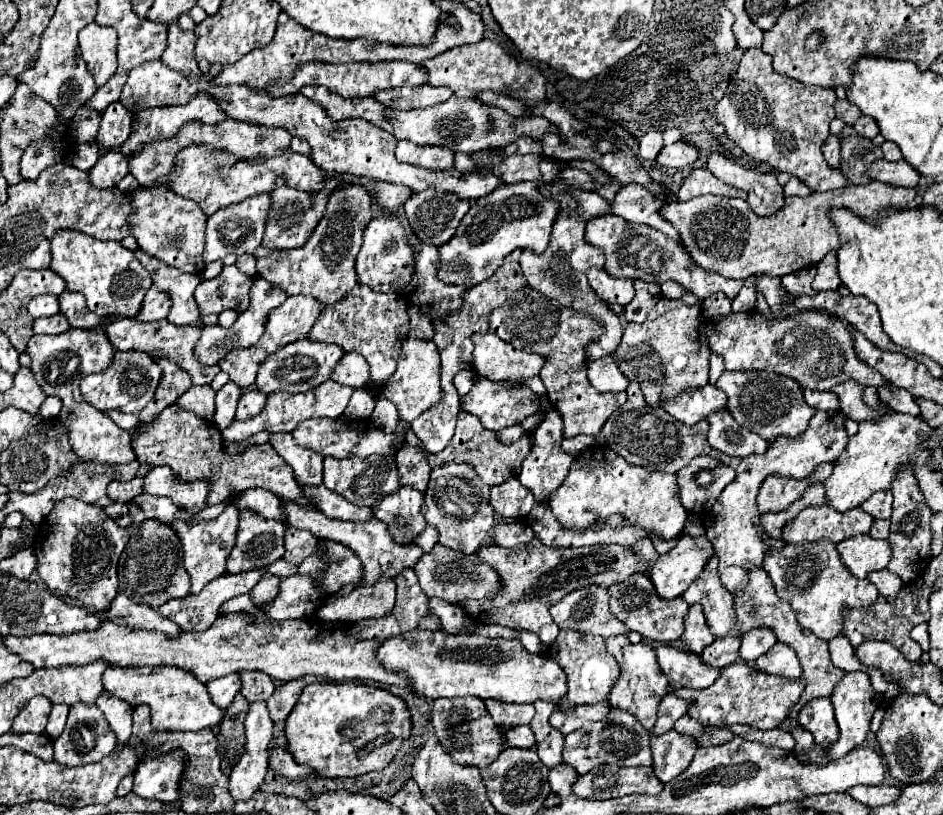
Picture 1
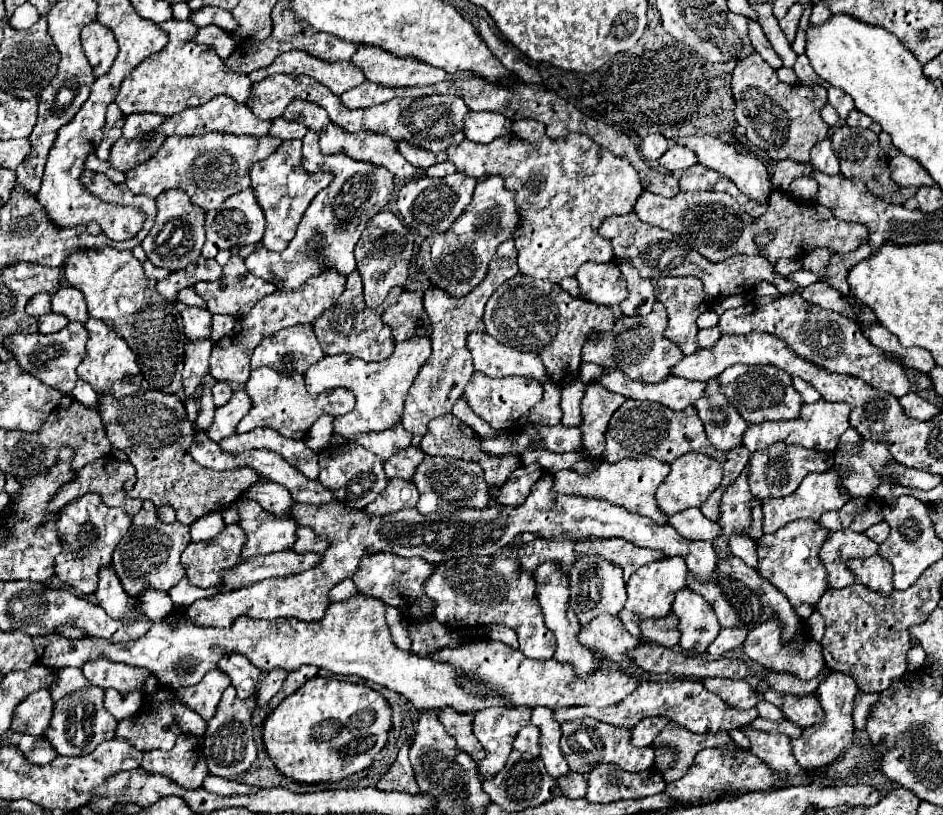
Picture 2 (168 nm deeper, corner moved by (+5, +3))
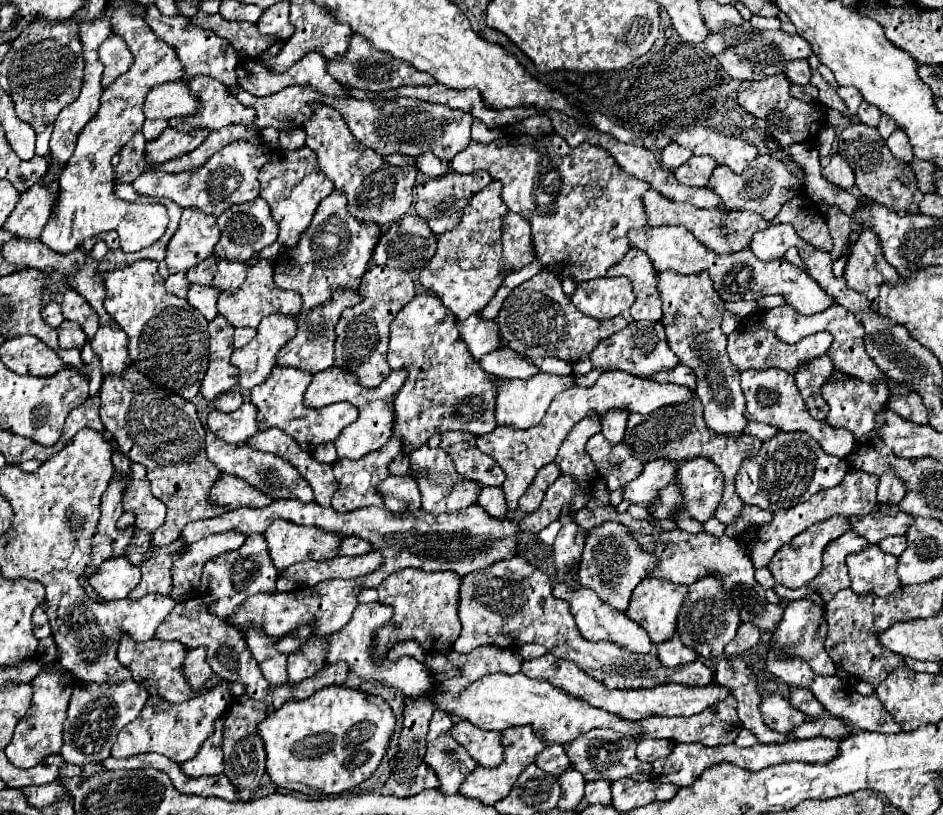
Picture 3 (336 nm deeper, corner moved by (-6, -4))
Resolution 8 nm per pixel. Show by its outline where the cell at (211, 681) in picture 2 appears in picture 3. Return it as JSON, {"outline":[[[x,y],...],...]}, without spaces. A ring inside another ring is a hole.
{"outline":[[[224,683],[184,703],[168,703],[160,695],[150,697],[144,709],[140,711],[140,715],[120,731],[112,747],[112,757],[122,759],[140,753],[160,753],[172,759],[174,763],[184,763],[192,759],[200,751],[202,743],[212,735],[212,727],[216,719],[224,715],[230,701],[232,697],[228,695],[228,687],[224,687]]]}

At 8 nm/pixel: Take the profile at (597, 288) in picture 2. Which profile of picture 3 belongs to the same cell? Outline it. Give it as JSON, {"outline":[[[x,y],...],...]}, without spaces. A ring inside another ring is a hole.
{"outline":[[[600,277],[588,283],[578,283],[570,295],[576,309],[596,319],[612,319],[632,307],[632,287],[628,279]]]}

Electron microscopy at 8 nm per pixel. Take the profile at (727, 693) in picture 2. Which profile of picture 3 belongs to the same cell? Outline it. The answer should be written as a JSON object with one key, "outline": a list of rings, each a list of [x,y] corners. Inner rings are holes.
{"outline":[[[772,693],[768,697],[762,699],[760,703],[760,709],[762,709],[762,717],[764,717],[764,723],[776,731],[776,733],[782,733],[782,735],[790,735],[794,731],[794,727],[802,725],[808,721],[808,717],[794,709],[782,695],[778,693]]]}

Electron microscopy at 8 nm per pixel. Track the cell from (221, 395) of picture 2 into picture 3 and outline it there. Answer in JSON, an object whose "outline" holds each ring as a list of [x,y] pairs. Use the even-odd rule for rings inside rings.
{"outline":[[[238,389],[228,391],[228,393],[222,393],[220,397],[214,399],[214,407],[218,411],[236,411],[242,403],[244,403],[244,397],[242,397],[242,393]]]}

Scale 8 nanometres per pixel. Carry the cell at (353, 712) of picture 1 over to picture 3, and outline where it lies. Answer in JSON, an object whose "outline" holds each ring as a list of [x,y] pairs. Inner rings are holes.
{"outline":[[[332,685],[270,713],[258,725],[258,735],[266,749],[266,773],[276,787],[302,791],[302,785],[308,785],[326,795],[338,795],[376,771],[394,727],[396,717],[382,697]]]}

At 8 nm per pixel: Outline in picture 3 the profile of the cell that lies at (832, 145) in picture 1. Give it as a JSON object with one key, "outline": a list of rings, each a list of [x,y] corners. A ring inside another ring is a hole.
{"outline":[[[834,155],[826,167],[822,169],[822,175],[830,181],[830,183],[836,183],[838,187],[842,189],[852,189],[854,187],[854,173],[850,169],[850,165],[840,157],[840,155]]]}

